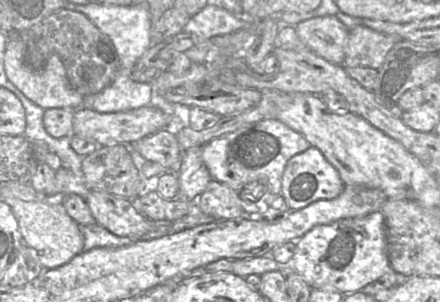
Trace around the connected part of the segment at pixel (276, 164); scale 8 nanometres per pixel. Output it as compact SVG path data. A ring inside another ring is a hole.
M266 119L211 140L202 147L202 157L212 179L226 184L232 190L234 201L242 208L245 216L261 216L281 194L282 176L287 162L310 146L303 135L281 121ZM251 182L260 182L265 186L265 193L258 202L241 197L242 189Z

